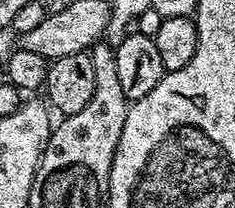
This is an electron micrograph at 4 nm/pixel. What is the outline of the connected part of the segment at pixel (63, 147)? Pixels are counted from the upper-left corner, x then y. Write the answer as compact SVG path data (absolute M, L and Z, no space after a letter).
M99 73L99 89L93 87L93 99L77 115L63 117L52 128L51 138L43 152L43 158L35 172L36 179L45 179L53 169L63 163L85 163L89 165L99 177L111 170L111 160L117 151L117 139L121 139L121 127L125 127L125 115L129 103L125 99L125 90L121 87L118 77L111 81L111 85L103 85L103 73Z

